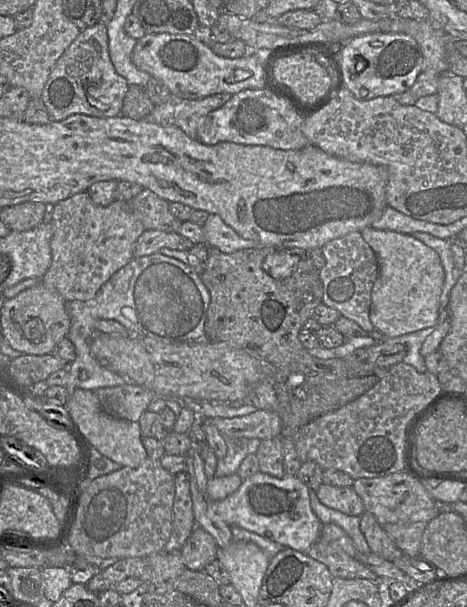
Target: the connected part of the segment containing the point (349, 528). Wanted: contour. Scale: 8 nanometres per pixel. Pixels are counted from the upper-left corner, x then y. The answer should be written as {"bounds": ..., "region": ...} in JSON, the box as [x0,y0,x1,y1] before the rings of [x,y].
{"bounds":[309,489,422,590],"region":[[[309,489],[311,508],[322,522],[321,534],[317,541],[337,543],[348,555],[358,559],[366,567],[371,569],[380,578],[389,578],[405,585],[408,590],[417,587],[422,582],[417,582],[400,570],[393,562],[388,561],[379,555],[373,553],[360,529],[360,517],[350,516],[338,510],[327,507],[322,504],[317,496],[317,492]]]}

